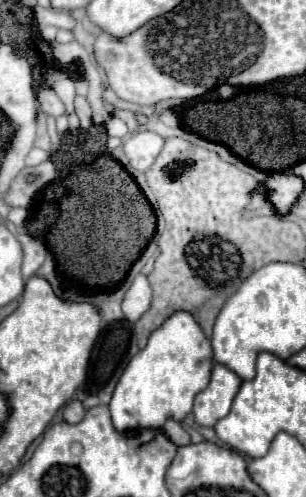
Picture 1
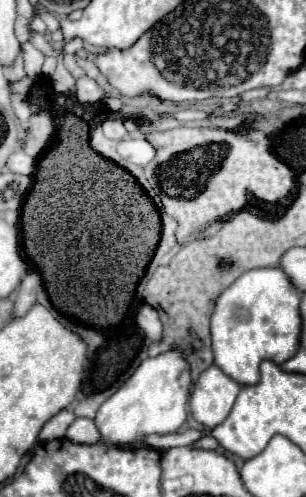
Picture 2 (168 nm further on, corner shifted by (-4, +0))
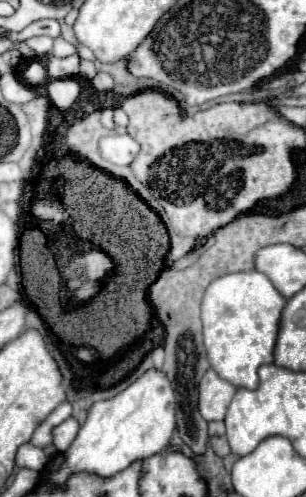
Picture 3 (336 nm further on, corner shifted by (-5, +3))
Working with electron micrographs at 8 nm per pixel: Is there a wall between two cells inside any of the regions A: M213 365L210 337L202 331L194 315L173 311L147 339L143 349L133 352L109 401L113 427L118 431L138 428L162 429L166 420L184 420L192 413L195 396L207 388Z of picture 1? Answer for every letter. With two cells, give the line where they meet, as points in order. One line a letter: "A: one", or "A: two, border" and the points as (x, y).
A: one

